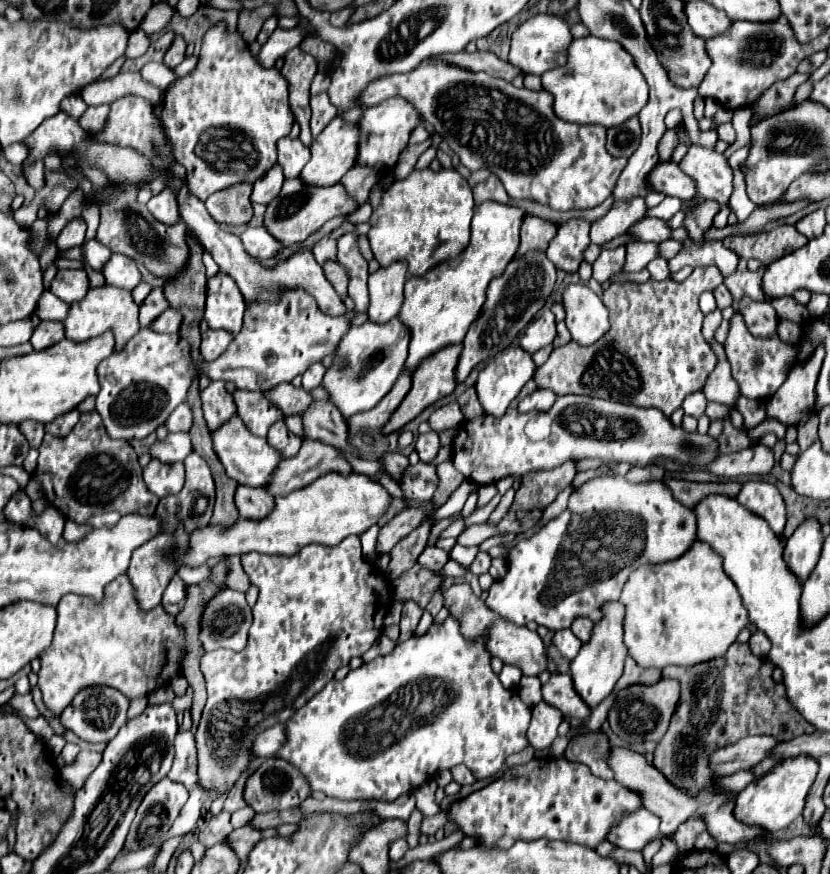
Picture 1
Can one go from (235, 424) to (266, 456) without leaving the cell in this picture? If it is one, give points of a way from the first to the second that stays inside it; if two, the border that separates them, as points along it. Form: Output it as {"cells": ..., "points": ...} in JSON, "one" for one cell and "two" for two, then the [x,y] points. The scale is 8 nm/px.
{"cells":"one","points":[[248,457]]}

